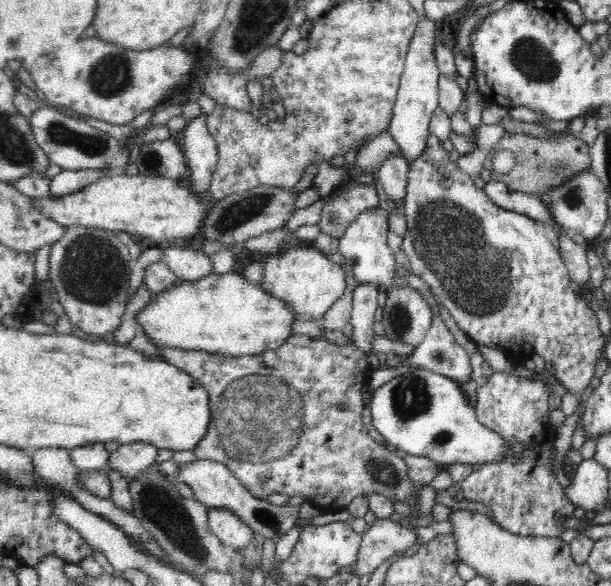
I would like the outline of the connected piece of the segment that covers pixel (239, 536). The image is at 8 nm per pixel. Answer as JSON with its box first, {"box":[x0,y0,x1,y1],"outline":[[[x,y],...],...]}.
{"box":[207,508,253,549],"outline":[[[227,508],[207,509],[208,525],[211,532],[223,544],[235,549],[245,548],[253,540],[253,530],[243,522],[239,515],[227,510]]]}

